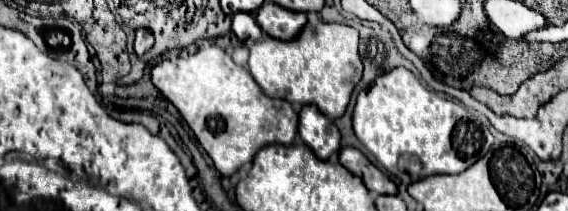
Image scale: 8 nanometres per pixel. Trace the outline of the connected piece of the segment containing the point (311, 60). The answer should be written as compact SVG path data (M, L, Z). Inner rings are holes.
M307 23L297 37L291 41L281 41L273 37L261 37L251 45L251 57L249 57L249 73L259 83L259 87L269 95L277 99L287 99L289 103L297 105L317 105L325 115L329 117L341 117L345 113L345 107L349 103L353 87L359 83L363 65L359 59L359 33L357 29L349 25L339 23Z

